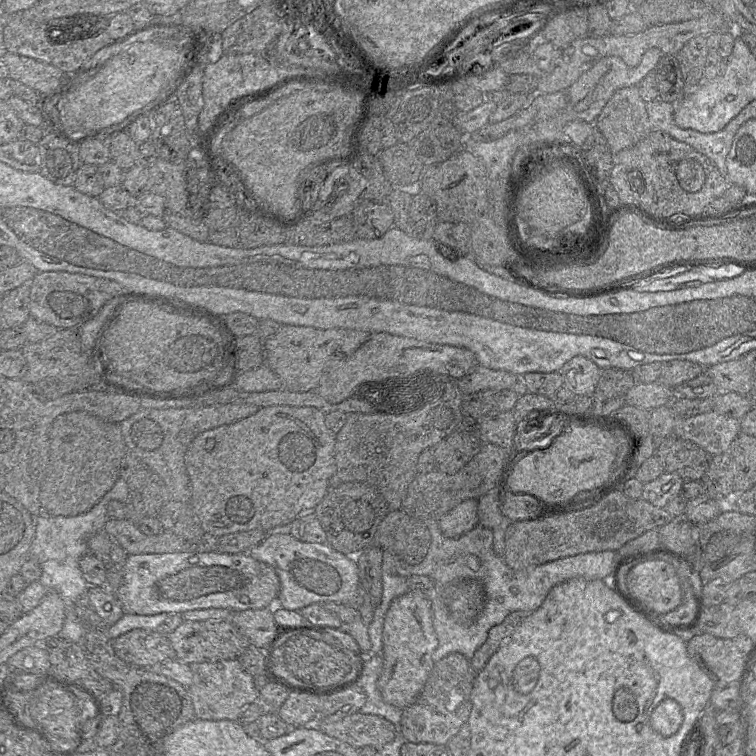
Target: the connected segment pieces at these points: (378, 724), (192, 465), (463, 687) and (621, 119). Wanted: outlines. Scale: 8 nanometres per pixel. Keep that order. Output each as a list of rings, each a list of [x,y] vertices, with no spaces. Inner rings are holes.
[[[360,712],[333,723],[317,721],[317,727],[328,736],[356,749],[372,746],[381,750],[395,738],[395,726],[390,721],[378,715]]]
[[[280,405],[259,408],[255,414],[237,422],[199,433],[190,443],[185,453],[184,461],[191,483],[191,500],[189,503],[207,536],[211,539],[216,539],[223,535],[242,531],[271,530],[277,526],[290,525],[297,517],[306,512],[314,512],[315,507],[322,501],[329,490],[328,480],[336,474],[335,440],[336,434],[327,427],[325,414],[319,409]],[[207,439],[214,439],[215,441],[215,446],[211,451],[205,449]]]
[[[451,653],[435,663],[416,701],[403,709],[401,732],[406,741],[447,745],[469,719],[475,678],[470,660],[461,653]]]
[[[638,85],[618,89],[594,122],[613,154],[636,145],[651,132]]]

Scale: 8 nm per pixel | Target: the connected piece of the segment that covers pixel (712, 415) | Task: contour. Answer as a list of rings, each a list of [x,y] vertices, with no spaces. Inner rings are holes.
[[[710,411],[679,419],[671,436],[691,441],[710,456],[717,456],[727,453],[740,433],[740,420]]]

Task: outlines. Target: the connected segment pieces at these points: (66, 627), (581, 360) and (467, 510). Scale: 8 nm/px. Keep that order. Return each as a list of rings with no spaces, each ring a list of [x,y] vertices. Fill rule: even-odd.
[[[119,477],[116,482],[114,483],[113,487],[95,504],[89,511],[79,514],[77,516],[51,516],[48,514],[44,514],[43,512],[40,515],[34,516],[34,530],[35,534],[31,543],[29,556],[35,558],[41,568],[42,568],[42,575],[39,579],[39,582],[47,589],[53,590],[59,593],[61,596],[63,603],[65,605],[65,620],[62,627],[62,630],[58,636],[62,637],[63,639],[69,640],[78,644],[83,650],[83,644],[85,642],[85,634],[89,630],[95,629],[86,629],[83,627],[77,619],[75,614],[75,604],[79,597],[85,593],[88,588],[88,584],[85,581],[82,572],[79,568],[79,560],[80,558],[88,553],[87,549],[87,540],[88,538],[98,532],[103,530],[104,525],[108,519],[107,514],[107,504],[111,500],[118,500],[120,502],[125,502],[130,494],[130,489],[125,482],[125,480]]]
[[[575,356],[559,372],[563,377],[564,387],[577,396],[592,396],[602,370],[587,357]]]
[[[469,498],[438,521],[442,534],[448,538],[458,538],[478,525],[478,499]]]

